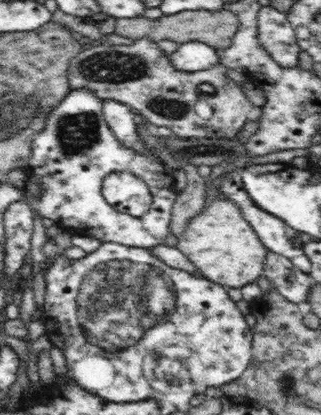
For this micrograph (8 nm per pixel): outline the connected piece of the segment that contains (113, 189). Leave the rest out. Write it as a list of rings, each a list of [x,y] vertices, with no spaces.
[[[128,170],[112,172],[104,177],[102,193],[116,211],[136,218],[151,208],[153,199],[144,179]]]

